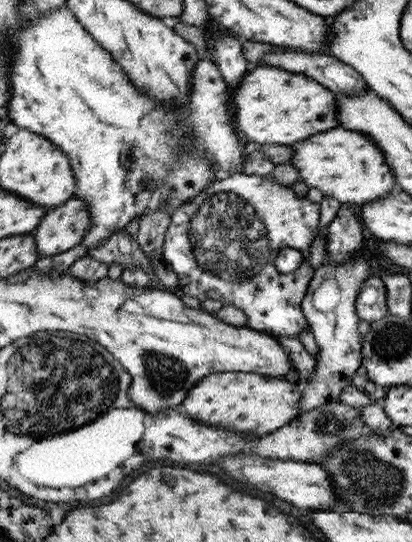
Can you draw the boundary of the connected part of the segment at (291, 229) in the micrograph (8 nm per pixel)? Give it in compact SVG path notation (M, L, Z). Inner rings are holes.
M235 172L229 176L218 179L217 181L213 181L213 183L211 183L211 185L209 185L205 191L201 191L199 195L195 195L193 199L189 199L189 203L181 205L181 207L177 209L177 212L170 216L170 224L168 225L168 229L164 235L162 259L165 263L171 266L173 271L177 274L177 293L180 296L191 295L193 298L197 298L199 302L202 303L205 311L215 313L227 305L233 305L235 308L243 311L243 314L247 319L247 327L255 331L269 332L273 336L297 338L299 337L299 334L301 334L301 330L309 330L305 313L302 311L301 302L305 298L306 292L309 290L311 278L314 277L313 269L311 269L310 247L313 240L318 235L320 213L321 209L319 207L319 203L313 203L313 201L311 201L311 199L309 199L307 196L299 197L295 195L291 187L285 187L278 184L277 181L271 177L271 175L245 175L245 173ZM283 247L292 247L293 249L297 249L302 253L303 261L299 265L299 268L295 269L293 272L281 273L273 264L275 257L277 257L277 254L279 253L280 249L283 249ZM209 291L219 293L221 301L215 301L213 297L209 297L209 295L207 295Z

